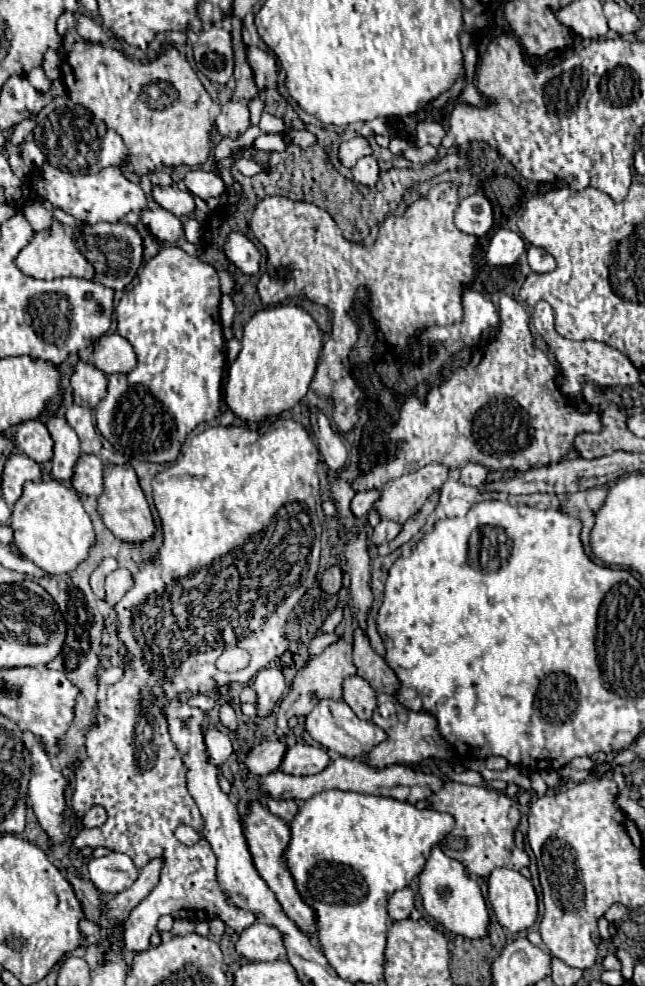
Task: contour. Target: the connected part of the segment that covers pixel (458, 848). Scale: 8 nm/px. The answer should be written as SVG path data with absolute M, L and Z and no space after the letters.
M446 781L446 785L428 797L432 809L454 815L456 827L444 837L442 851L460 861L470 875L478 875L488 879L490 873L498 867L508 867L520 871L530 865L530 857L524 849L518 849L514 843L514 833L520 823L520 809L514 799L506 793L500 793L490 787L480 785L464 785L456 781Z

